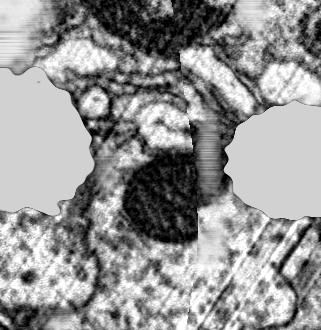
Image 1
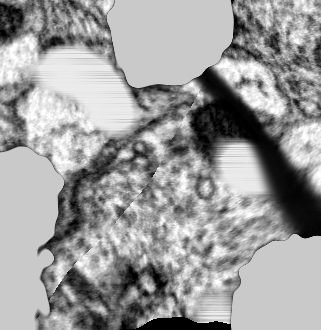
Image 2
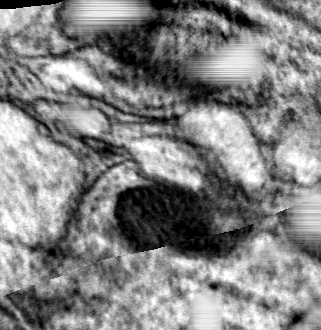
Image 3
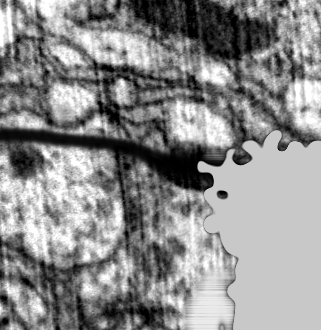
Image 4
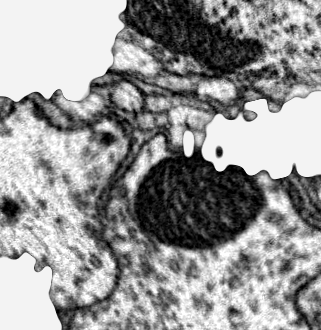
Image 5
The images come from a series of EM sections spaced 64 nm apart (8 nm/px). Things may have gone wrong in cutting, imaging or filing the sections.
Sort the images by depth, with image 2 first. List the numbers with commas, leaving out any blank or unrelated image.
2, 3, 1, 5, 4

